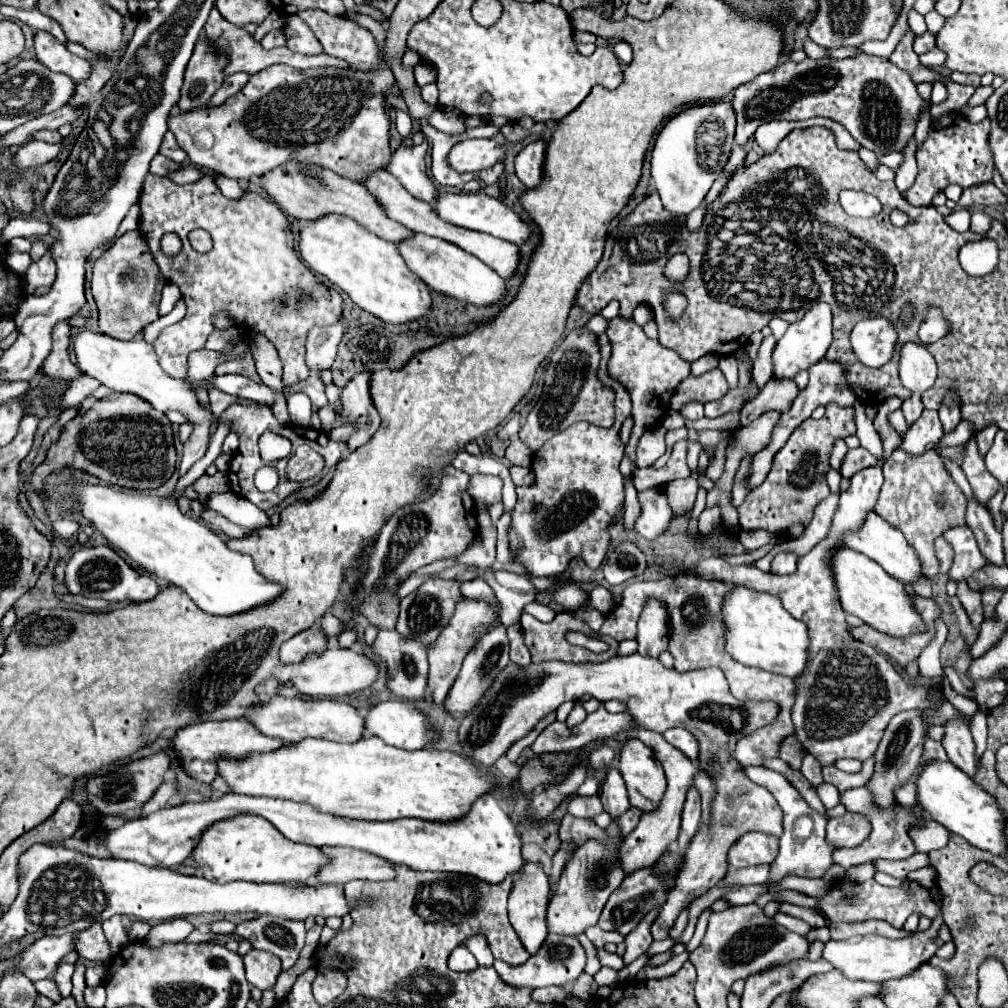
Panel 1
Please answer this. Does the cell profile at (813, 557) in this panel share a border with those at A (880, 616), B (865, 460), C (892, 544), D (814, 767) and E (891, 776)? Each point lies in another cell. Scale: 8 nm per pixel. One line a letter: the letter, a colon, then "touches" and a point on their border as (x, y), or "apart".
A: touches (833, 579)
B: touches (862, 468)
C: touches (856, 528)
D: touches (814, 757)
E: touches (889, 723)

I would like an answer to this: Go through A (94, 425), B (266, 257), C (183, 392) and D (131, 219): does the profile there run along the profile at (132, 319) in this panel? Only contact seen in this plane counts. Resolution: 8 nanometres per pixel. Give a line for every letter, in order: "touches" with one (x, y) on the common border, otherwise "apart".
A: apart
B: touches (151, 255)
C: touches (117, 337)
D: touches (126, 231)

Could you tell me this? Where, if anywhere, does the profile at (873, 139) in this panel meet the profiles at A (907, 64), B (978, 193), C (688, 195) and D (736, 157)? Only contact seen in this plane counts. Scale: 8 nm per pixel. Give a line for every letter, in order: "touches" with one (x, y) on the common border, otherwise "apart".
A: touches (903, 70)
B: apart
C: touches (734, 111)
D: touches (740, 144)

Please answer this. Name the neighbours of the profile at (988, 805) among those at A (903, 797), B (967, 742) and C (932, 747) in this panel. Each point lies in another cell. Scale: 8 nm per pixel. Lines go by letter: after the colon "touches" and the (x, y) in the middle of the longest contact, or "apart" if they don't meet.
A: touches (916, 792)
B: touches (960, 769)
C: touches (934, 759)

